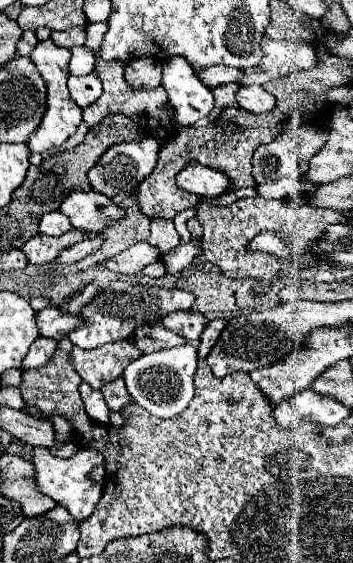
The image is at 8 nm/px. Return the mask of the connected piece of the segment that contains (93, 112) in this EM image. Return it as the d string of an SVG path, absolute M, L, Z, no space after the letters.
M95 23L95 25L87 25L87 41L85 47L89 51L93 51L95 55L95 75L99 75L99 81L103 83L103 95L93 103L87 105L83 109L83 121L87 123L87 127L95 127L97 123L101 123L107 115L129 115L129 117L139 117L147 123L143 123L145 135L159 139L161 143L165 143L167 139L171 139L175 135L175 123L173 123L173 107L167 99L167 91L163 85L159 87L133 87L125 81L125 67L127 63L123 61L107 61L99 55L99 47L103 41L103 35L107 33L107 23Z

